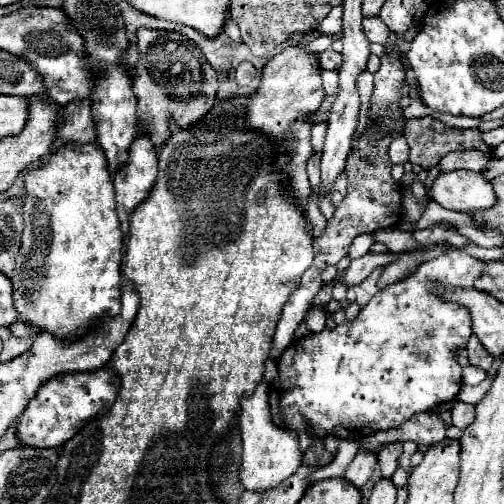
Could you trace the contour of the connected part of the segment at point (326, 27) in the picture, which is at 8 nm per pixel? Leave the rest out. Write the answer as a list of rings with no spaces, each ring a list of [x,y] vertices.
[[[341,5],[332,8],[328,16],[320,23],[319,30],[324,35],[338,34],[342,31],[343,8]]]

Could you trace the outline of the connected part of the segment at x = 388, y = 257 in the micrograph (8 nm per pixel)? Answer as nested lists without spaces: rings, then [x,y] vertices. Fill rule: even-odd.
[[[368,252],[366,256],[358,258],[358,260],[352,260],[350,268],[344,272],[344,280],[348,286],[352,284],[358,284],[362,282],[372,270],[376,270],[378,266],[388,266],[392,264],[394,260],[398,260],[400,254],[394,254],[394,252],[384,252],[384,254],[374,254],[374,252]]]

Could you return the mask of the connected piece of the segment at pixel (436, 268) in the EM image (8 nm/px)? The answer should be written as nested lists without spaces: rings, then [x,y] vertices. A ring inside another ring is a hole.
[[[454,250],[454,252],[448,252],[448,254],[440,254],[438,258],[434,258],[434,260],[430,260],[430,262],[424,262],[410,278],[406,278],[406,280],[402,280],[402,282],[398,282],[398,284],[392,284],[392,286],[380,290],[376,296],[372,296],[372,300],[360,310],[360,314],[358,314],[354,320],[344,322],[344,324],[336,326],[334,330],[324,328],[322,332],[316,332],[316,334],[310,332],[308,336],[294,340],[294,342],[282,352],[282,356],[278,358],[278,362],[276,362],[276,366],[278,366],[278,378],[276,378],[274,384],[270,382],[270,388],[268,388],[270,414],[272,414],[272,420],[276,422],[276,426],[282,428],[282,430],[294,430],[294,432],[298,434],[300,450],[302,450],[302,454],[304,454],[304,452],[312,446],[312,440],[324,442],[326,436],[336,436],[336,438],[346,438],[346,440],[362,440],[362,438],[366,438],[366,436],[370,436],[370,434],[374,434],[374,432],[378,432],[378,430],[398,428],[400,424],[404,424],[406,420],[410,420],[414,414],[418,414],[418,412],[428,412],[428,410],[432,410],[436,404],[442,404],[442,402],[452,400],[452,398],[460,392],[460,386],[462,386],[462,366],[456,362],[454,354],[456,354],[456,350],[464,348],[466,342],[468,342],[468,338],[472,336],[470,314],[468,314],[466,308],[462,308],[462,306],[458,306],[458,304],[454,304],[454,302],[442,302],[440,298],[432,296],[432,290],[426,286],[426,282],[432,280],[432,282],[436,282],[436,284],[440,284],[440,286],[466,286],[466,288],[470,288],[470,286],[474,284],[474,280],[480,276],[482,268],[484,268],[484,262],[482,262],[482,260],[472,258],[472,256],[468,256],[468,254],[460,252],[460,250]],[[306,428],[310,428],[310,430],[314,432],[314,436],[310,436],[310,434],[306,432]]]

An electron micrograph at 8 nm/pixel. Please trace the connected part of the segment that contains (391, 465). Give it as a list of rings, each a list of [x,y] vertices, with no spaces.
[[[390,444],[388,448],[382,450],[382,454],[378,454],[378,462],[380,462],[380,470],[382,470],[384,478],[392,478],[392,474],[396,472],[400,452],[402,452],[400,444],[394,444],[394,446]]]

